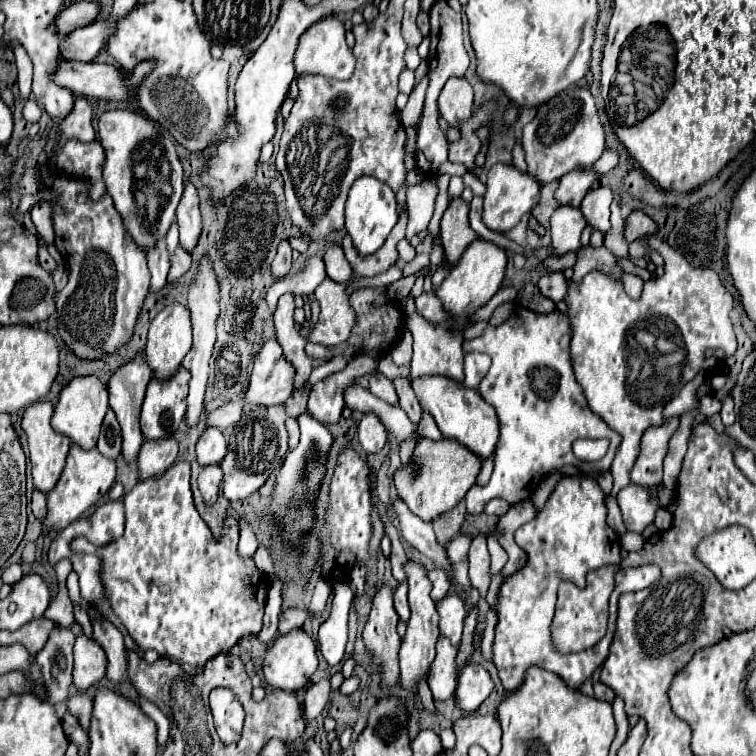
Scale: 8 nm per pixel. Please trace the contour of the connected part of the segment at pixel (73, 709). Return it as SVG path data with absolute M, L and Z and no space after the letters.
M74 695L66 699L66 711L74 715L82 729L88 729L90 725L90 711L92 711L92 697L88 695Z

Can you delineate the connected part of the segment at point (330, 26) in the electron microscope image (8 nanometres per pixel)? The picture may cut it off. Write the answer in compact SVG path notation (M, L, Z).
M328 15L320 21L316 21L302 37L300 37L300 45L296 51L296 75L322 75L328 79L350 79L350 75L354 73L354 65L356 59L350 51L350 47L346 45L344 39L344 25L340 19L336 19L334 15Z

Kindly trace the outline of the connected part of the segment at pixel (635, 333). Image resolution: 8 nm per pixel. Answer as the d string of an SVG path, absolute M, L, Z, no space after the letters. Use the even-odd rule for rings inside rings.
M642 237L640 241L630 243L630 255L632 257L644 257L646 247L656 249L662 253L666 261L664 277L650 279L644 283L640 299L630 299L622 285L612 283L604 275L588 273L584 281L570 283L566 293L566 317L570 323L570 357L572 367L578 385L584 391L584 397L590 405L590 409L600 415L614 431L622 435L620 449L616 453L616 459L612 463L612 477L614 487L612 493L616 495L622 487L630 485L628 471L638 455L640 437L648 427L662 425L662 411L664 405L678 395L678 391L692 381L702 367L702 357L706 349L722 349L726 355L732 355L736 351L736 337L730 323L730 311L732 311L732 295L726 291L726 287L720 283L720 277L712 269L698 269L692 267L684 255L670 249L666 243L662 243L658 237Z

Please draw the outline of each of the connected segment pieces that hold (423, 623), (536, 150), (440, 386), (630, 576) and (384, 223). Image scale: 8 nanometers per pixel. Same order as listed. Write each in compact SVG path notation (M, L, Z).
M408 559L404 563L404 573L406 573L406 583L408 583L408 603L410 603L410 611L412 617L408 621L408 629L406 635L402 637L402 645L400 645L400 653L398 653L398 661L400 661L400 681L406 689L416 691L416 683L422 675L428 673L430 663L434 661L434 645L438 639L438 611L436 605L430 597L432 591L432 583L428 579L428 569L412 559Z
M572 85L564 93L542 103L536 117L524 127L522 145L526 151L528 173L542 185L560 179L574 167L590 169L606 149L606 137L592 93Z
M418 377L410 381L422 411L426 411L438 425L444 437L456 439L470 451L474 451L480 459L486 459L494 453L498 441L498 417L494 409L480 397L478 391L462 387L462 383L448 377Z
M584 475L562 477L554 487L544 509L538 513L538 517L516 531L516 543L526 551L528 563L524 569L508 577L496 603L498 625L492 645L492 661L498 669L500 681L504 689L510 693L522 683L524 671L530 665L538 665L542 669L558 673L568 687L578 689L582 681L588 679L592 671L604 663L608 655L608 647L612 643L612 635L616 629L616 609L620 595L656 584L660 579L660 569L656 565L642 565L636 569L619 568L614 575L615 588L608 600L610 619L604 639L588 651L562 655L554 649L550 635L550 621L554 615L558 583L562 579L584 583L584 575L588 571L599 569L609 563L618 566L621 560L621 543L618 543L616 531L610 529L606 523L604 493L596 479Z
M372 177L356 179L346 201L346 231L352 237L356 251L360 255L376 253L384 245L396 221L398 221L398 213L396 213L396 199L392 189Z

